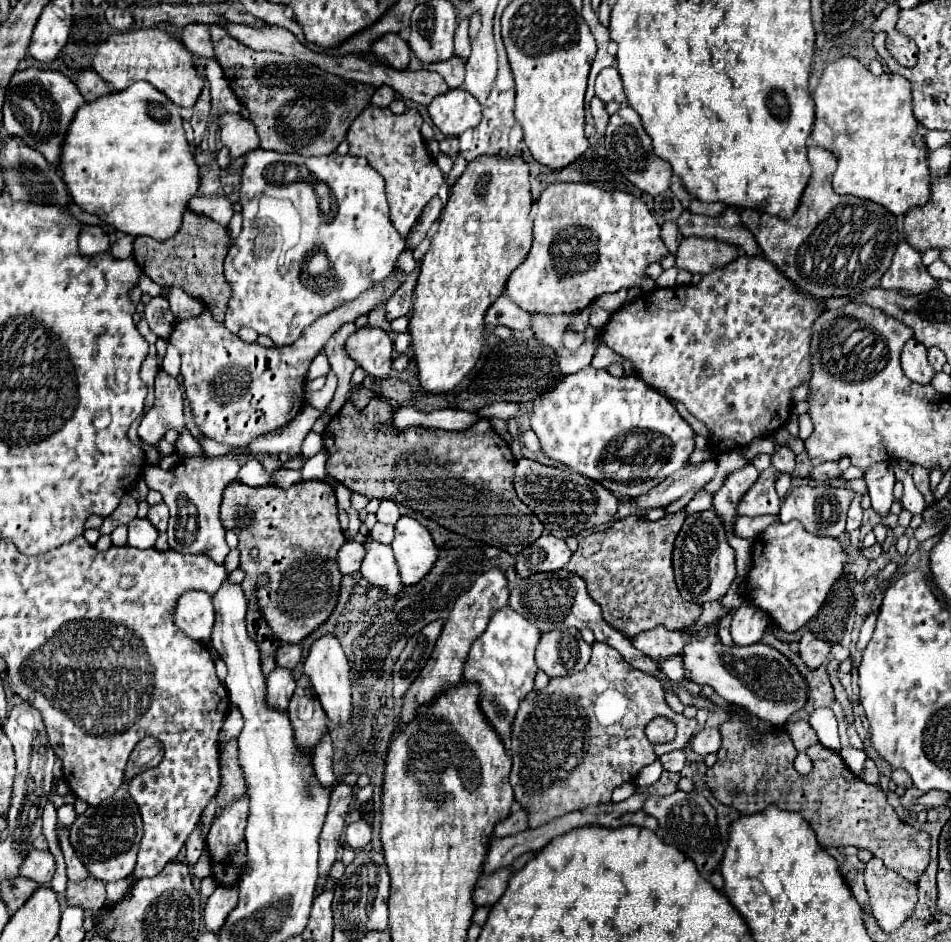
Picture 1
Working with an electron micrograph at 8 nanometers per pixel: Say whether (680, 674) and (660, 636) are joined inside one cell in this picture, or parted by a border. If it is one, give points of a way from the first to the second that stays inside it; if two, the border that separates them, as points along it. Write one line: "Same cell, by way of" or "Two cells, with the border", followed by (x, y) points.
Two cells, with the border (666, 677), (666, 673), (663, 671), (662, 668), (662, 662), (665, 662), (667, 659), (670, 659), (675, 655), (681, 654)

